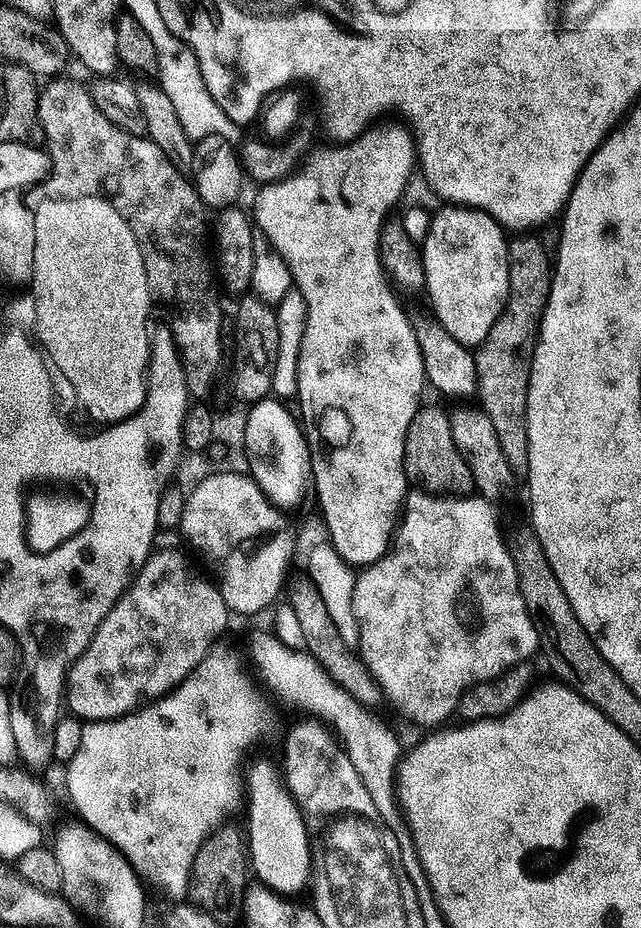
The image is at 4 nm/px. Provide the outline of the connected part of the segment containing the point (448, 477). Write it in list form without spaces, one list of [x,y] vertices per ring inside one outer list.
[[[425,403],[417,408],[414,418],[410,422],[410,430],[406,430],[406,446],[404,447],[404,472],[409,481],[421,489],[433,494],[468,494],[473,491],[472,475],[470,466],[462,458],[458,446],[454,442],[452,433],[452,417],[446,411],[443,412],[436,404]]]

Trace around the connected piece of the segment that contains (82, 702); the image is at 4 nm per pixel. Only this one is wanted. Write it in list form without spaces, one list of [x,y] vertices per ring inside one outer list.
[[[156,550],[148,557],[148,560],[140,568],[137,576],[133,577],[129,588],[120,600],[110,610],[110,614],[103,619],[102,626],[95,632],[90,646],[80,656],[79,659],[71,665],[65,681],[64,704],[67,711],[77,719],[91,722],[93,720],[113,720],[115,717],[124,716],[125,713],[131,712],[138,708],[142,703],[159,699],[167,695],[178,684],[181,683],[205,659],[211,652],[213,644],[224,632],[230,617],[230,609],[222,598],[219,587],[211,580],[206,580],[191,564],[191,562],[180,553],[174,550]]]

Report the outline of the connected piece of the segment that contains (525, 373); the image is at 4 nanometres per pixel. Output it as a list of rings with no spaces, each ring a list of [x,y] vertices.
[[[516,234],[508,241],[508,297],[502,314],[498,314],[494,326],[490,326],[490,334],[486,334],[486,338],[474,349],[479,407],[494,425],[494,434],[498,434],[502,454],[506,454],[506,462],[510,462],[517,474],[527,473],[530,462],[530,434],[526,422],[528,379],[554,267],[549,249],[548,252],[544,249],[538,237],[528,235],[532,234]]]

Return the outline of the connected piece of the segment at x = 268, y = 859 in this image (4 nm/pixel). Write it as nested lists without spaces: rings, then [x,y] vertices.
[[[260,760],[249,772],[247,769],[246,851],[251,871],[263,887],[279,894],[294,894],[290,892],[300,892],[309,887],[314,872],[314,840],[308,830],[308,821],[286,783],[285,773],[277,761],[276,764],[272,760]]]

